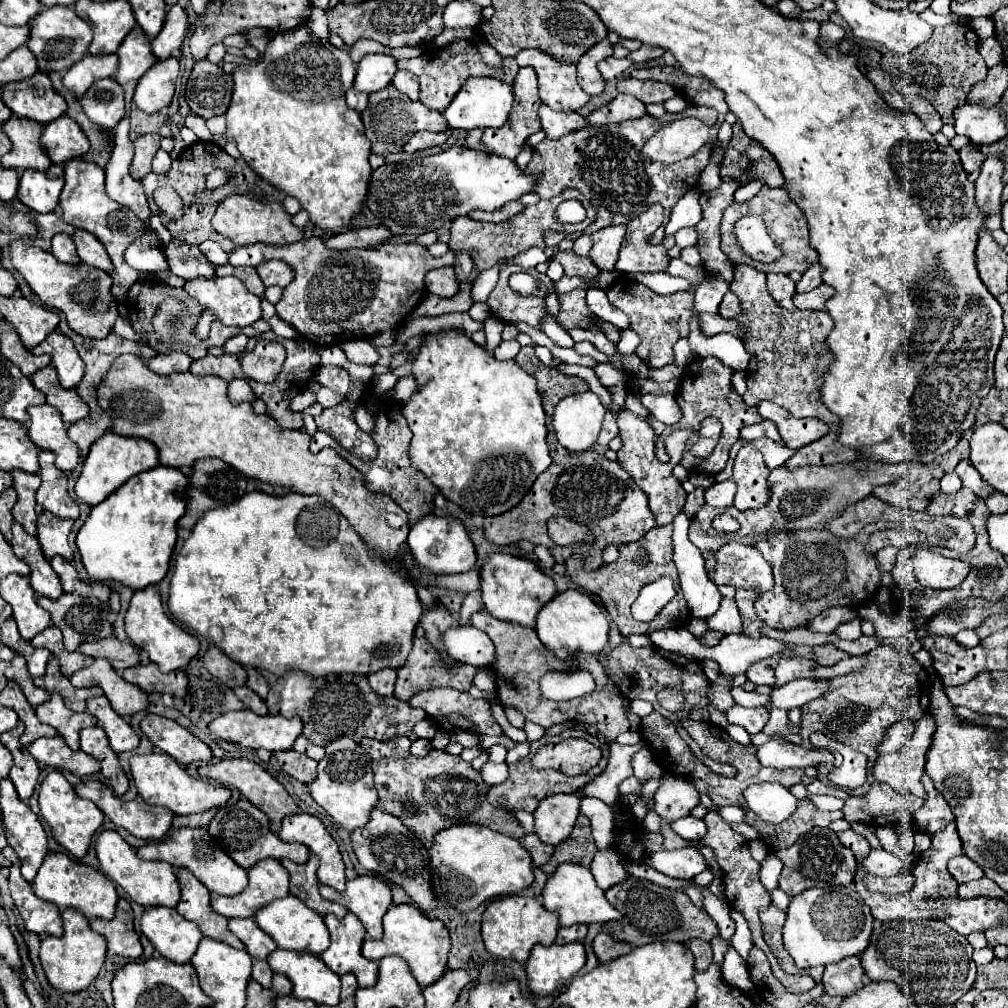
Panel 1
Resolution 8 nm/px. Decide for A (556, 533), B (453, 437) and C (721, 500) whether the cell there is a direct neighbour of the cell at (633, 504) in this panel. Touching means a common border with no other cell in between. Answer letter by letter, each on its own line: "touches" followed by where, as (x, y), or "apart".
A: touches (574, 521)
B: touches (534, 480)
C: apart

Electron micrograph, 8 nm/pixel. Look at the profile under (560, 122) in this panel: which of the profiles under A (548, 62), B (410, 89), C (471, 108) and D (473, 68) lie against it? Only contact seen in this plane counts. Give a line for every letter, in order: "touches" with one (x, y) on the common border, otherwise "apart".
A: touches (558, 110)
B: apart
C: apart
D: apart

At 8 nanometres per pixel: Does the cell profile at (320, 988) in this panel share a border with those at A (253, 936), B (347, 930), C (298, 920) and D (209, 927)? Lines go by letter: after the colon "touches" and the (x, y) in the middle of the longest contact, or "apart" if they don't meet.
A: touches (268, 962)
B: touches (328, 966)
C: touches (298, 951)
D: apart

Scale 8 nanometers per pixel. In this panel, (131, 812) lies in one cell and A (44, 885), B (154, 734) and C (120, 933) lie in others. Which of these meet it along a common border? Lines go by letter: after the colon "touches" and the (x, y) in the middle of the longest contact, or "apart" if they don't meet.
A: apart
B: apart
C: apart

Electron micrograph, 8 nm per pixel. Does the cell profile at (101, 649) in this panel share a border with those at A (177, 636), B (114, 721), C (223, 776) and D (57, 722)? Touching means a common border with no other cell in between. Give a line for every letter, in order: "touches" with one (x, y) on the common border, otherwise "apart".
A: touches (136, 646)
B: apart
C: apart
D: apart

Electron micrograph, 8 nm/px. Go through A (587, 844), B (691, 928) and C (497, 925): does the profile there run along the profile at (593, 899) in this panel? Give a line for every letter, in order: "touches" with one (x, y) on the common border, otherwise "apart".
A: touches (569, 862)
B: touches (614, 907)
C: touches (552, 911)

